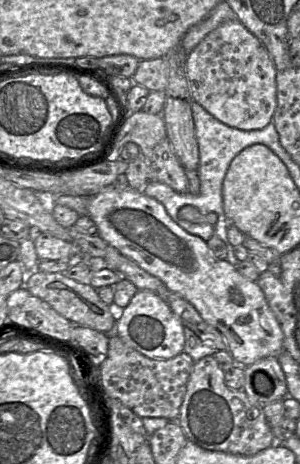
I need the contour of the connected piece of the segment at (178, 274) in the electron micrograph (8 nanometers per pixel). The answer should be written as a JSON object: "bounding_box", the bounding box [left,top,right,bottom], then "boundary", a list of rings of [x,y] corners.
{"bounding_box":[88,187,284,367],"boundary":[[[108,187],[89,197],[88,216],[97,225],[98,235],[105,242],[146,272],[159,278],[171,292],[191,303],[201,317],[223,335],[235,364],[246,367],[262,358],[278,358],[284,351],[283,331],[258,284],[242,276],[227,260],[216,258],[207,242],[174,222],[159,201],[130,187]]]}

